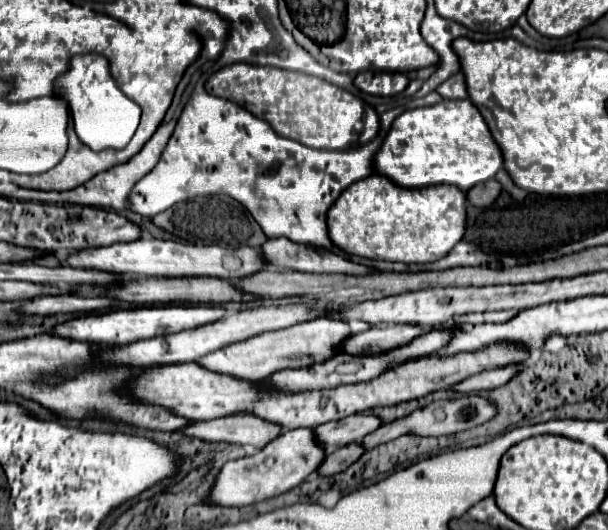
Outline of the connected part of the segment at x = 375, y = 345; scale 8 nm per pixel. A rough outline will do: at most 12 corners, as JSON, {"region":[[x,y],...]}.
{"region":[[418,325],[372,327],[346,339],[350,355],[380,355],[426,331]]}

